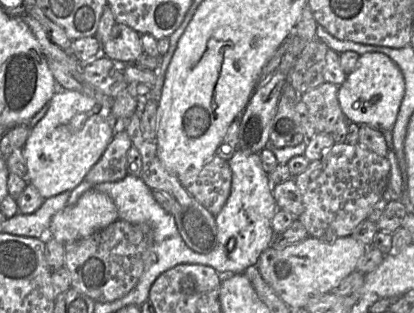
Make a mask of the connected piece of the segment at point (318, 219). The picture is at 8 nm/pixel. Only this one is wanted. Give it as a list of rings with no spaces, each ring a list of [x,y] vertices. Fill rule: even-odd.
[[[334,144],[332,149],[320,160],[310,162],[307,170],[292,177],[297,185],[304,205],[304,210],[297,220],[305,227],[309,237],[323,241],[335,241],[338,238],[352,236],[354,231],[369,215],[382,198],[389,198],[390,163],[367,148],[355,144]]]

